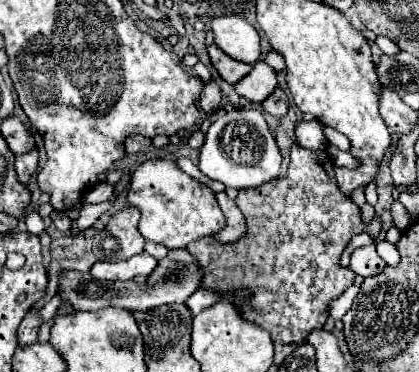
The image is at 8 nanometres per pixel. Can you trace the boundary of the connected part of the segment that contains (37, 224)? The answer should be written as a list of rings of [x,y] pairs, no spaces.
[[[31,212],[27,218],[25,218],[25,224],[27,224],[27,232],[31,232],[31,234],[41,234],[43,230],[45,230],[45,226],[43,226],[43,220],[41,220],[41,216],[39,216],[39,212]]]

